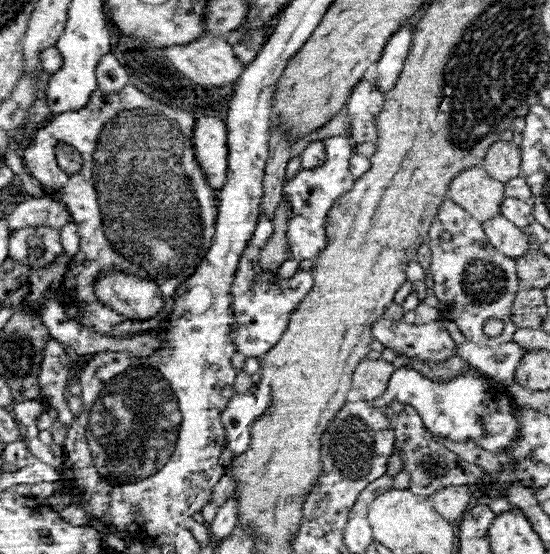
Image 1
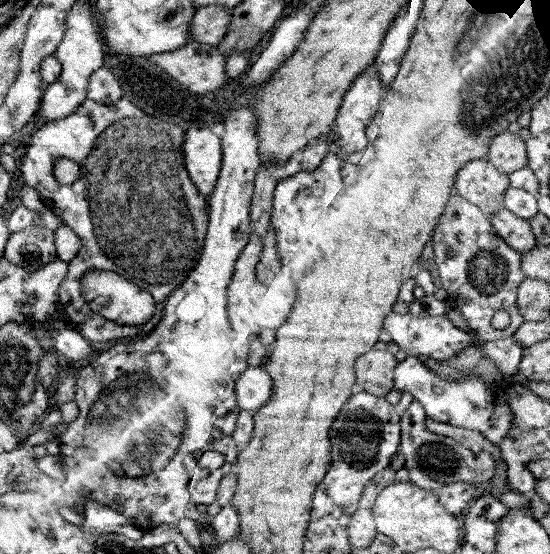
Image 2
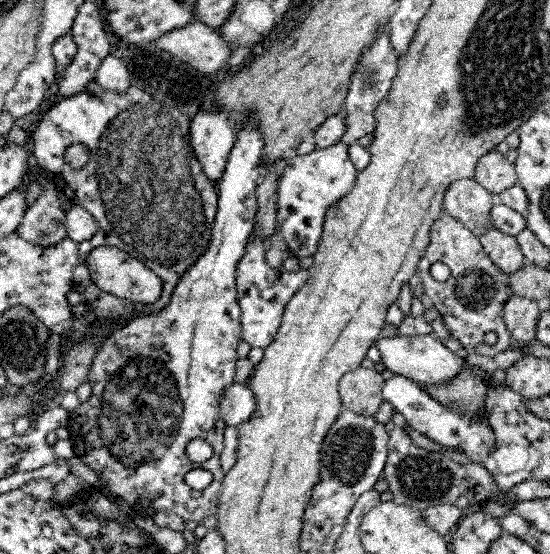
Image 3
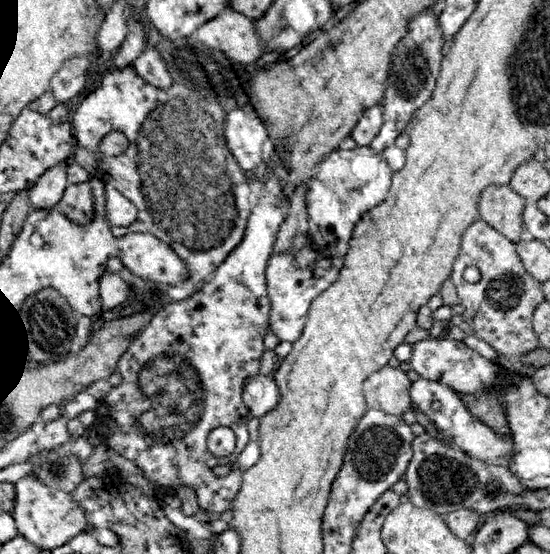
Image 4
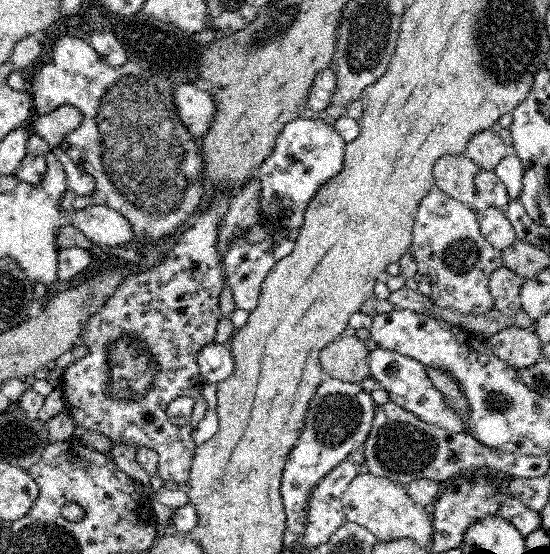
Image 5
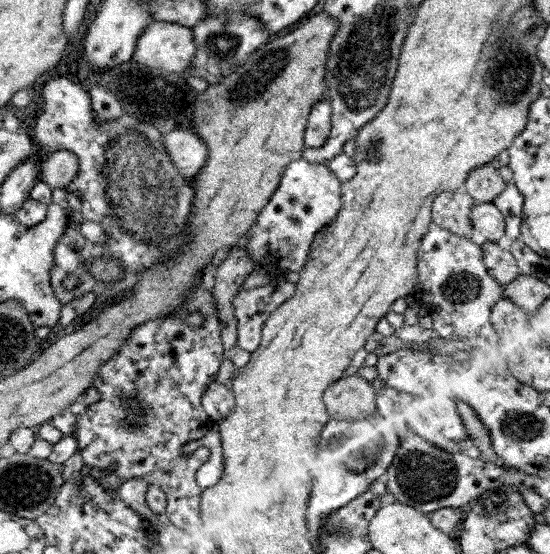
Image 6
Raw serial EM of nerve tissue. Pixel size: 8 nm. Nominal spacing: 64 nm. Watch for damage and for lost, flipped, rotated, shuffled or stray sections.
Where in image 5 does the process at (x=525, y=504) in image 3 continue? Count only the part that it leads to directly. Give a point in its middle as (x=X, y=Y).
(x=535, y=493)

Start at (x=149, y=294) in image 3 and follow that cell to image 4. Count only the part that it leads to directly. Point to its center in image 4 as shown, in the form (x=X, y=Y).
(x=71, y=257)

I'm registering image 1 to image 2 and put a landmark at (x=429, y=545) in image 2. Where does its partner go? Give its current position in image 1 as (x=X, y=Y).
(x=423, y=553)

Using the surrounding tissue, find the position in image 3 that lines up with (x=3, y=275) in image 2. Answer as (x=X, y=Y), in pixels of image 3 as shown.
(x=14, y=257)

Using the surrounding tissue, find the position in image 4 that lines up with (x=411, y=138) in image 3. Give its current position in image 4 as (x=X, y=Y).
(x=450, y=139)

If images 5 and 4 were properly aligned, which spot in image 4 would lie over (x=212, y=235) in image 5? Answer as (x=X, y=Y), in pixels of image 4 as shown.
(x=255, y=265)

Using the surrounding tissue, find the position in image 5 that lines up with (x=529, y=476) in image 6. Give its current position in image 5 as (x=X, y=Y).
(x=506, y=452)

